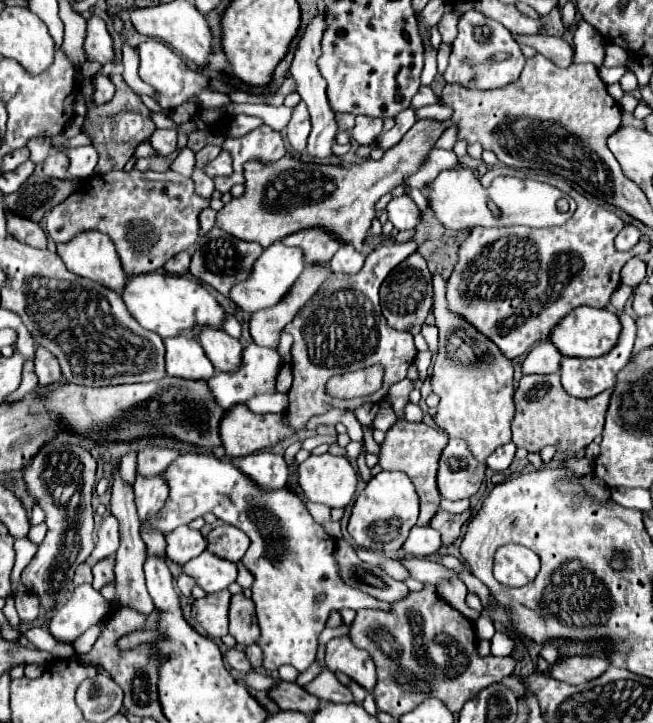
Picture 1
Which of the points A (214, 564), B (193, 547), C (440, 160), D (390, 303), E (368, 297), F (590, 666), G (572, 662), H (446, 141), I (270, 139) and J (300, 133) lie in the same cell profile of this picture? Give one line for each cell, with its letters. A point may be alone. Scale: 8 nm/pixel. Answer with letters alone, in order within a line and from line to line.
A
B
C
D
E
F G
H
I
J

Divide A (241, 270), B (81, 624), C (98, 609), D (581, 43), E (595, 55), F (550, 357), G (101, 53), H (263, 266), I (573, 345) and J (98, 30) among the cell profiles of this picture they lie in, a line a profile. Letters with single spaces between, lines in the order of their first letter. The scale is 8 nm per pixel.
A
B C
D E
F
G J
H
I

